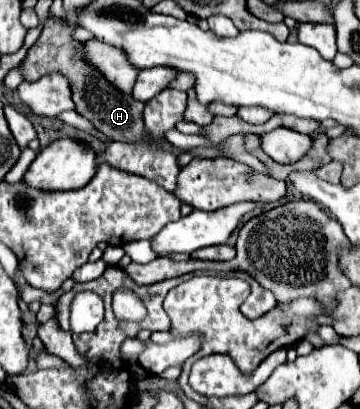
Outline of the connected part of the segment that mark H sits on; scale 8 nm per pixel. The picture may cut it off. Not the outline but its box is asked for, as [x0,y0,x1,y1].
[22,18,144,140]

